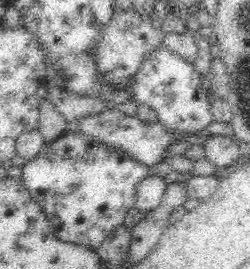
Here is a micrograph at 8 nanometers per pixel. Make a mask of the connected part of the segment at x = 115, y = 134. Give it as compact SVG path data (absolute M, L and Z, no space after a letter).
M103 110L97 114L89 115L66 124L64 130L66 134L84 134L89 138L94 138L95 142L100 142L103 146L111 150L124 152L131 160L140 162L145 166L154 169L158 162L162 162L162 153L173 139L182 135L189 134L170 134L162 129L162 126L156 122L153 124L143 124L136 116L128 117L117 110Z

